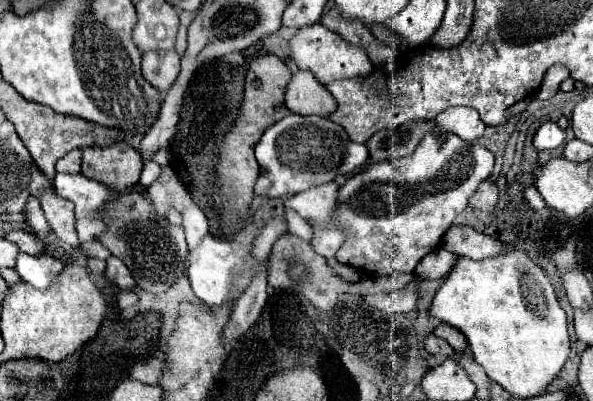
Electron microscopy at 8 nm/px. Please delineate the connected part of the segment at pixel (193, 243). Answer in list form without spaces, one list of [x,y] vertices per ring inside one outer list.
[[[193,205],[191,209],[187,209],[183,213],[183,227],[185,227],[185,235],[187,235],[189,249],[197,247],[201,243],[201,239],[209,235],[207,217],[203,215],[203,211],[197,205]]]

